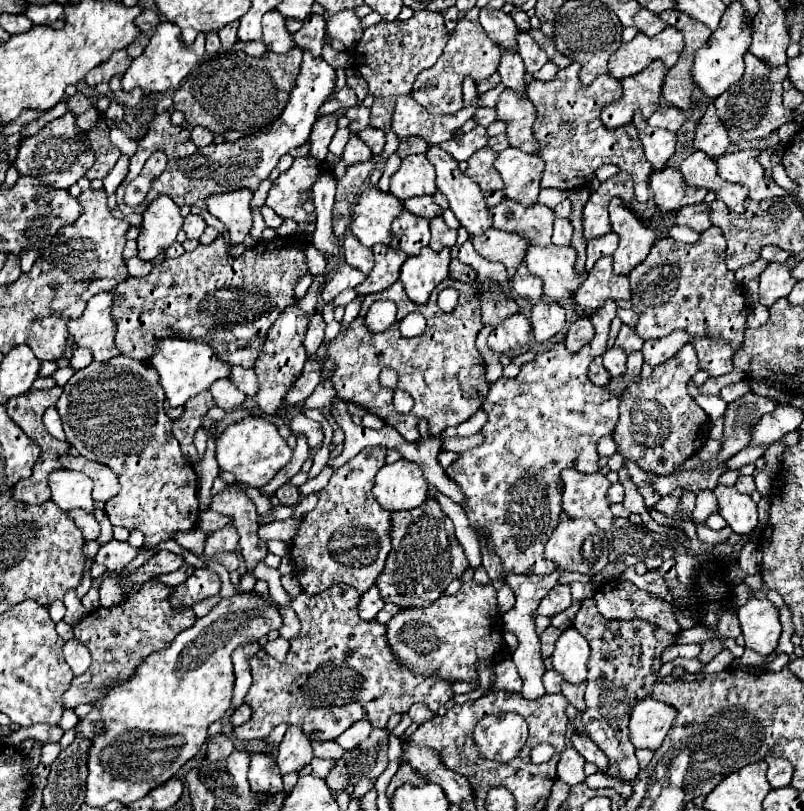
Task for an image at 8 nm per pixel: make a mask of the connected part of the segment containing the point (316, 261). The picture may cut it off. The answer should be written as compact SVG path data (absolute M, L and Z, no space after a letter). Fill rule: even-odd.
M312 245L306 249L306 261L308 261L308 269L310 269L310 273L312 273L314 277L328 273L328 269L326 269L328 263L326 263L324 255L322 255L322 253L316 253L316 249L314 249Z

